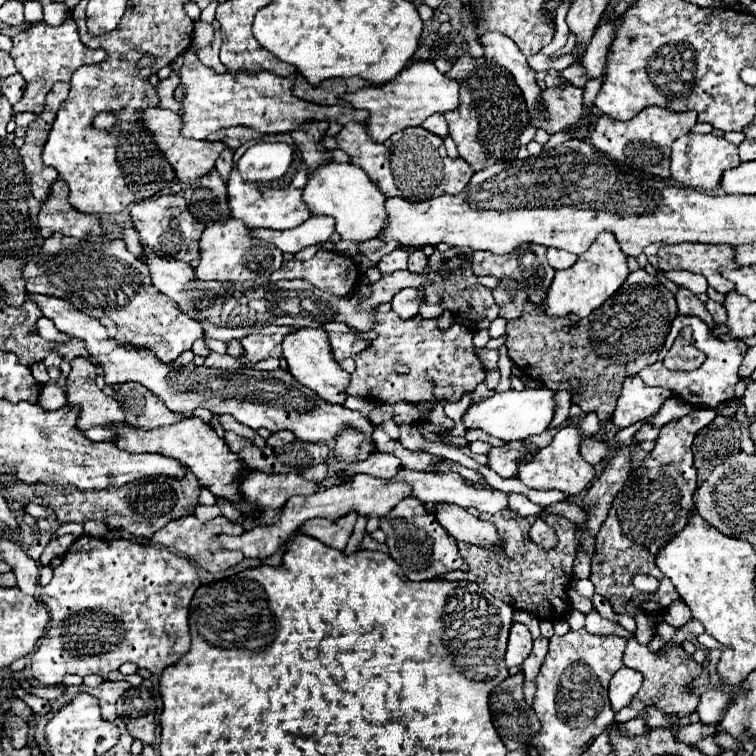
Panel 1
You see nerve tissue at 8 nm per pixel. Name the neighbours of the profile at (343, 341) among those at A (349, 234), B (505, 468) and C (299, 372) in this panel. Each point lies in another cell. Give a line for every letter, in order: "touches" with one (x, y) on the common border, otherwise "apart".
A: apart
B: apart
C: touches (331, 350)

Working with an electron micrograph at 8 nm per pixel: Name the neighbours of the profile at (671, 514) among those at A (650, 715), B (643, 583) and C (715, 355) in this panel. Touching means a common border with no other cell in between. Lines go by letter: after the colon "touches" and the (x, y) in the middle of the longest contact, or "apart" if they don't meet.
A: apart
B: touches (645, 575)
C: touches (704, 408)

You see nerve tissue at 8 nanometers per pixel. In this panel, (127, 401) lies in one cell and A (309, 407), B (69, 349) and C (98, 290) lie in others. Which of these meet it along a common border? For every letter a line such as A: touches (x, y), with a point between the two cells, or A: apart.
A: touches (156, 397)
B: apart
C: apart

